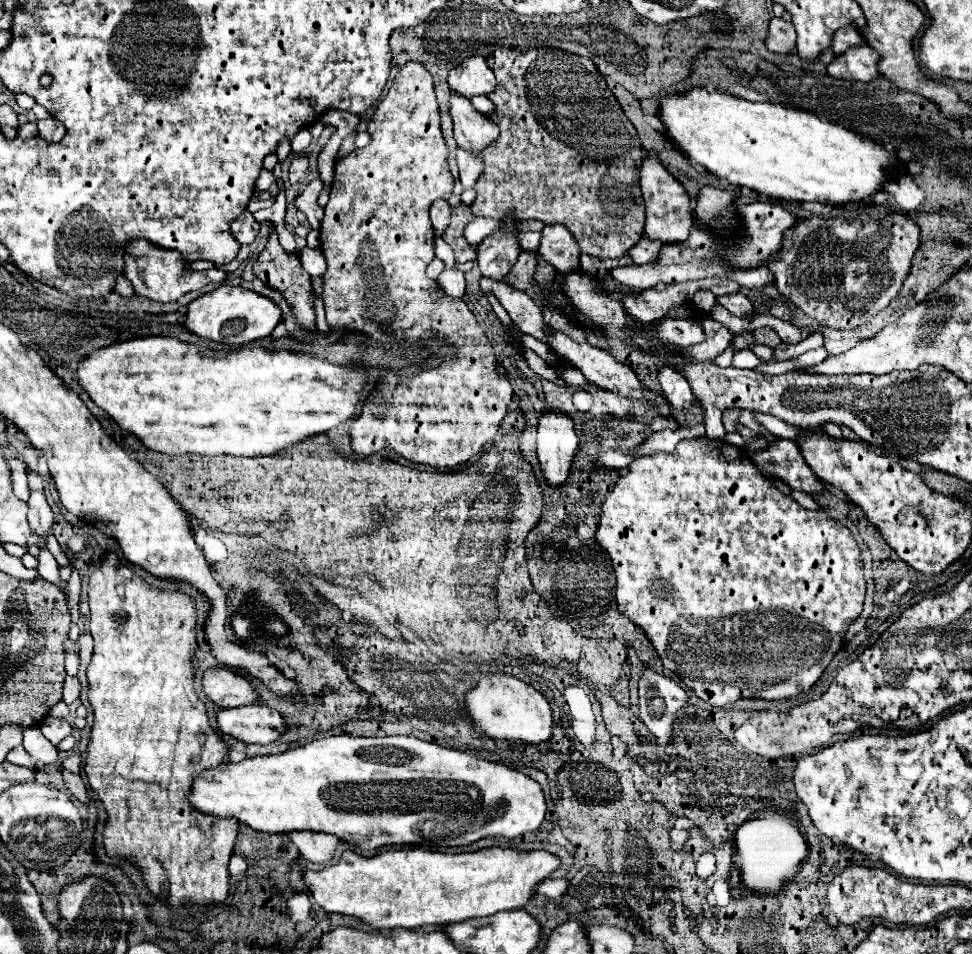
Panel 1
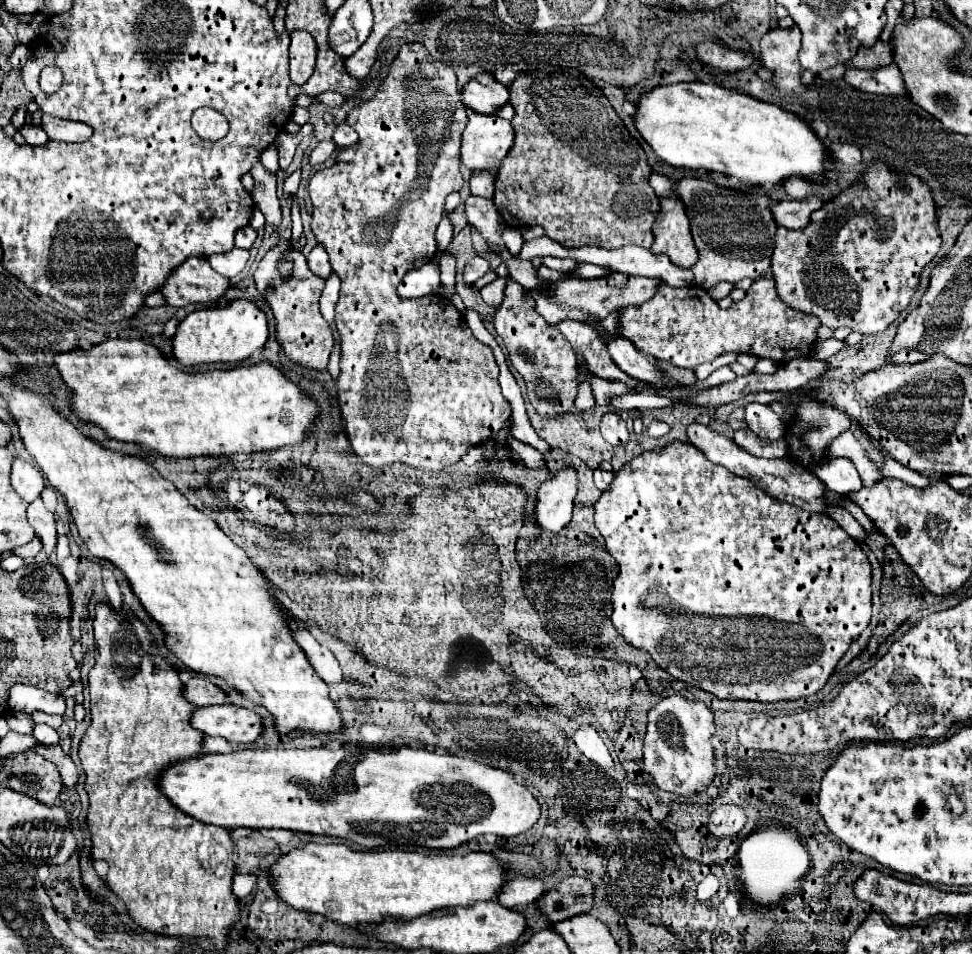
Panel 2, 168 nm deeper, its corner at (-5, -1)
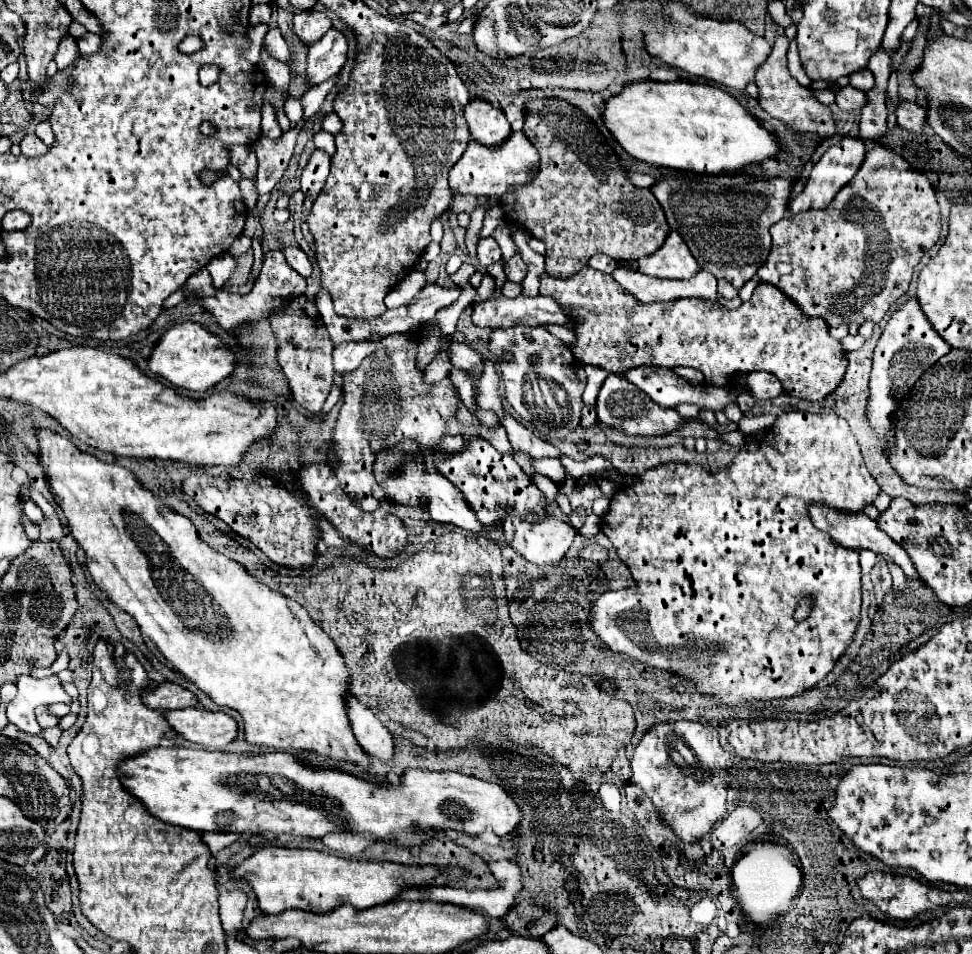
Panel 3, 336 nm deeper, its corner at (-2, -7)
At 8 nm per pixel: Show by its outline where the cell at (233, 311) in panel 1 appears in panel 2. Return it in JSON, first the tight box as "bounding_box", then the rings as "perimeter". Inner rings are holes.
{"bounding_box":[173,301,269,367],"perimeter":[[[233,301],[223,309],[199,309],[189,313],[173,335],[173,357],[181,367],[195,367],[205,363],[241,363],[259,353],[269,337],[265,313],[251,301]]]}

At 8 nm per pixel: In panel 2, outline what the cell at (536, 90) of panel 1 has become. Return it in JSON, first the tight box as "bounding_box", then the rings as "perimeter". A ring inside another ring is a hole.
{"bounding_box":[493,67,659,249],"perimeter":[[[543,67],[537,71],[531,71],[529,75],[519,75],[513,85],[509,87],[511,93],[511,105],[515,107],[515,117],[513,117],[513,129],[515,129],[515,145],[511,147],[509,155],[503,159],[499,175],[495,179],[495,195],[493,195],[493,203],[499,211],[499,215],[503,215],[503,221],[509,227],[529,227],[529,225],[539,225],[545,229],[545,235],[561,245],[569,245],[569,247],[601,247],[601,249],[619,249],[623,245],[639,245],[649,249],[653,245],[653,223],[657,219],[659,213],[659,197],[653,193],[651,185],[649,185],[649,175],[651,175],[651,167],[647,163],[647,157],[641,149],[639,143],[635,143],[635,139],[631,137],[631,133],[625,129],[625,125],[621,123],[621,119],[617,117],[617,113],[613,111],[613,107],[609,105],[607,97],[595,87],[593,81],[589,81],[585,75],[581,75],[575,69],[551,69],[551,67]]]}

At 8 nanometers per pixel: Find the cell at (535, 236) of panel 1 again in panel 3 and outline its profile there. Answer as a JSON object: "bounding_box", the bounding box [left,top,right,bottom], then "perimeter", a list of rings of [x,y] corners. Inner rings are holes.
{"bounding_box":[588,255,616,273],"perimeter":[[[594,255],[590,261],[588,261],[588,267],[596,269],[596,271],[602,271],[602,273],[612,273],[616,269],[616,261],[606,257],[606,255]]]}

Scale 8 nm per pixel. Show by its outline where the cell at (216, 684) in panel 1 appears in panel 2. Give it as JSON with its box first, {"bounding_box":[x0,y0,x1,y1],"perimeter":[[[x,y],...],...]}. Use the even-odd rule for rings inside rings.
{"bounding_box":[183,677,227,707],"perimeter":[[[193,677],[183,683],[183,697],[195,707],[227,703],[227,695],[219,691],[215,685],[211,685],[209,679],[201,679],[201,677]]]}

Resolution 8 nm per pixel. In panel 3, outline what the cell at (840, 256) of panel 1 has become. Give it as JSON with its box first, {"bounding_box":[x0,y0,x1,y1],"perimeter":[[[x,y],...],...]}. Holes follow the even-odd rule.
{"bounding_box":[758,47,940,327],"perimeter":[[[882,47],[870,59],[868,67],[876,77],[876,87],[866,93],[870,103],[860,115],[860,137],[866,137],[864,141],[870,147],[862,167],[854,179],[838,191],[826,211],[806,211],[794,217],[788,215],[770,227],[772,249],[766,263],[758,269],[758,277],[764,283],[778,287],[804,315],[820,317],[830,327],[850,323],[862,325],[864,321],[880,323],[890,305],[894,305],[908,291],[914,267],[920,263],[922,255],[940,239],[940,207],[930,181],[914,181],[910,175],[912,167],[894,153],[884,151],[874,139],[884,133],[888,113],[884,91],[890,77],[890,57]]]}

